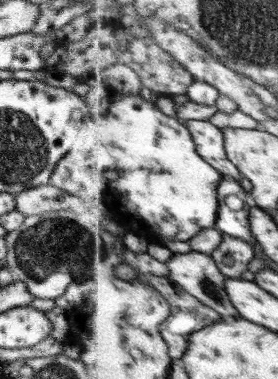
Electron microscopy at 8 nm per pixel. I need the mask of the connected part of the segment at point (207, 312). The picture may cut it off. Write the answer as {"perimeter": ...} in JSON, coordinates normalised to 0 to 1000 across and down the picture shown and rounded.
{"perimeter":[[[536,723],[529,726],[529,736],[536,739],[540,752],[572,765],[615,805],[615,831],[579,858],[579,881],[608,910],[615,945],[629,955],[651,955],[673,929],[687,879],[752,863],[766,847],[781,852],[781,847],[795,842],[795,831],[788,831],[773,815],[745,810],[737,799],[719,789],[709,789],[698,778],[687,778],[673,765],[662,765],[647,752],[637,752],[637,747],[604,726],[572,728]]]}

